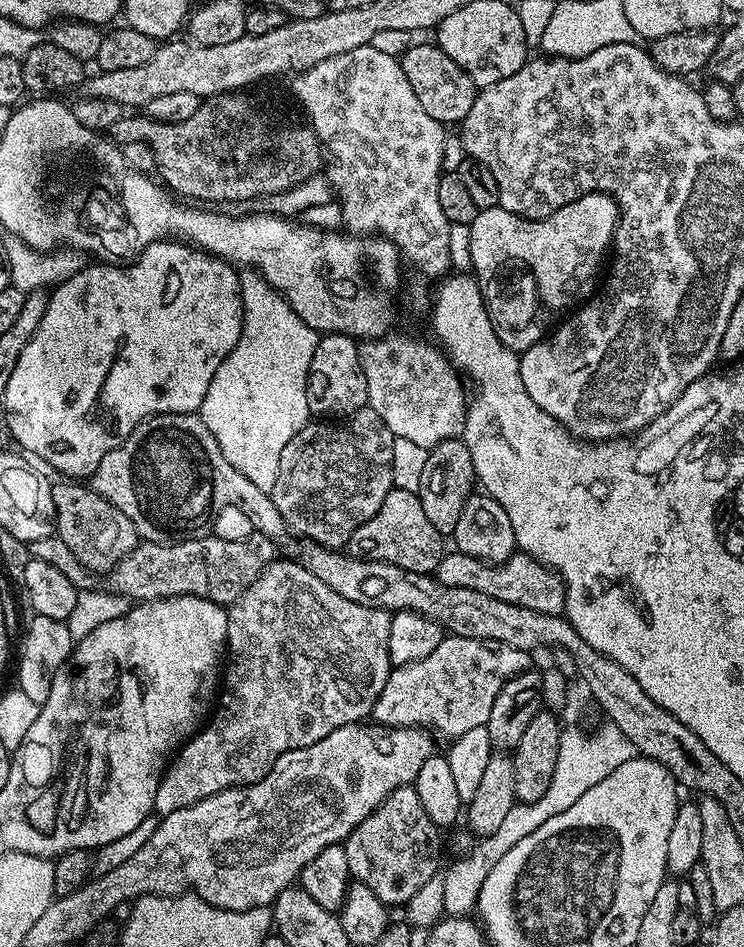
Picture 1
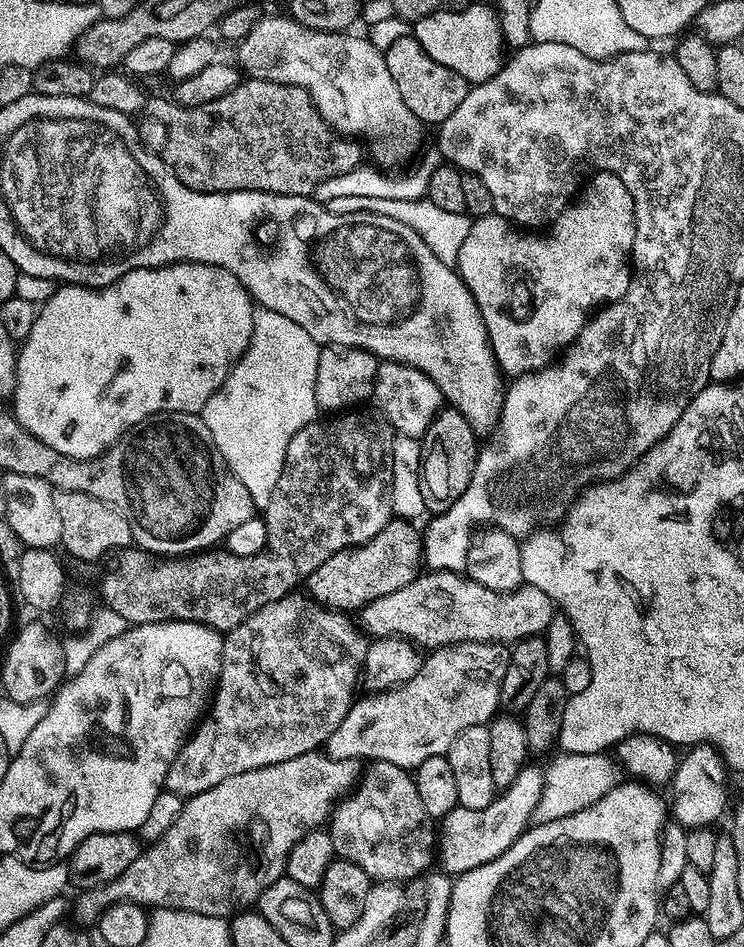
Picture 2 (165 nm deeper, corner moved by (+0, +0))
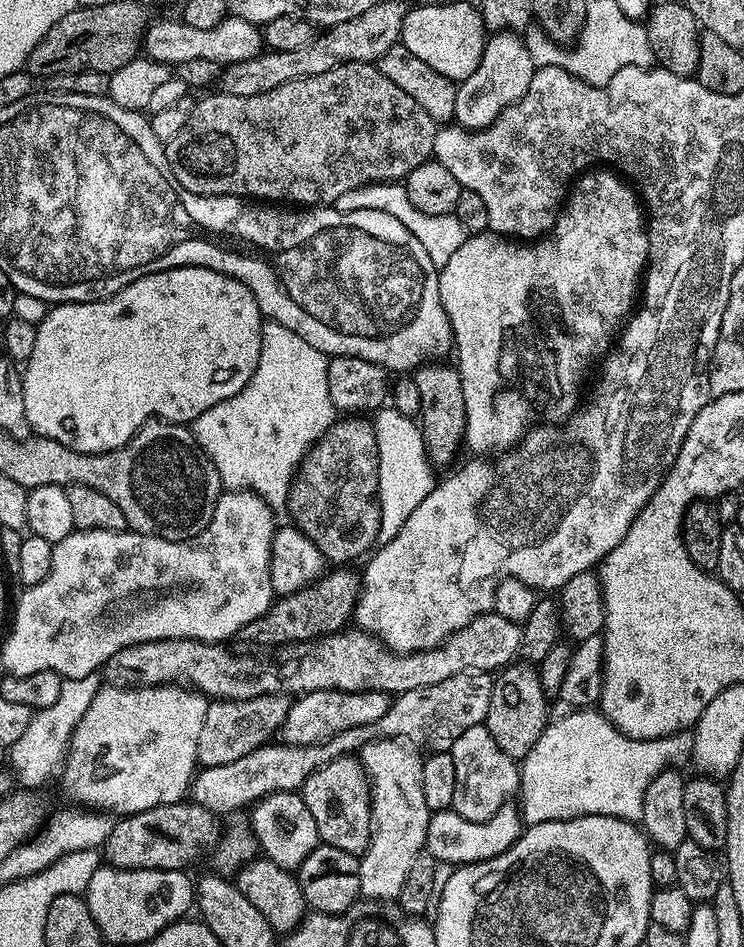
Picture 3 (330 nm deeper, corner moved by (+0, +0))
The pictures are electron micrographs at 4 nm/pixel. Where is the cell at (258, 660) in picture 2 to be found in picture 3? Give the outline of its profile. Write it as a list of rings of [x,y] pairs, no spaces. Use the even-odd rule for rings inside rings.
[[[256,694],[253,700],[245,698],[220,698],[217,702],[209,703],[206,722],[204,723],[204,734],[200,737],[199,763],[205,768],[210,766],[222,766],[226,762],[234,762],[246,754],[250,754],[256,748],[261,748],[263,744],[269,743],[273,739],[272,731],[279,729],[283,725],[290,707],[289,701],[283,700],[280,694]]]

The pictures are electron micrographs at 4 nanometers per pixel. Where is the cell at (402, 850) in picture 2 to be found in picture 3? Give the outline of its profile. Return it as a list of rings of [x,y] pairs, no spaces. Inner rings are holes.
[[[355,755],[340,756],[310,774],[304,783],[302,795],[310,814],[314,814],[318,834],[325,845],[328,843],[340,852],[360,853],[365,851],[364,847],[369,847],[372,805],[368,775]]]

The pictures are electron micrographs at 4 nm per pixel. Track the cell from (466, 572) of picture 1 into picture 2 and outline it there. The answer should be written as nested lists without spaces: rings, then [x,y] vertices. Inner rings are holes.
[[[428,570],[417,575],[416,579],[402,586],[402,590],[394,590],[394,594],[382,594],[382,598],[374,598],[358,613],[359,627],[372,638],[399,638],[411,641],[420,650],[446,648],[449,644],[466,644],[468,642],[486,642],[511,646],[517,640],[527,636],[539,636],[550,626],[550,618],[554,615],[554,601],[551,596],[542,594],[529,584],[521,584],[512,592],[498,593],[486,586],[471,580],[467,575],[456,572],[437,572]]]

